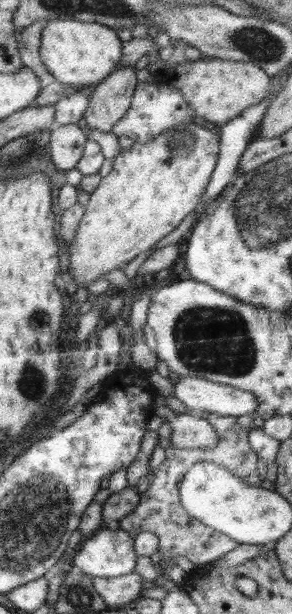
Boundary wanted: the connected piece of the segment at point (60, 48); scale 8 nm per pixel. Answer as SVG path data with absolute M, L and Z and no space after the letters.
M69 18L49 20L42 30L40 57L52 74L53 81L73 87L95 88L118 66L122 57L122 44L116 29L98 22L83 22Z

